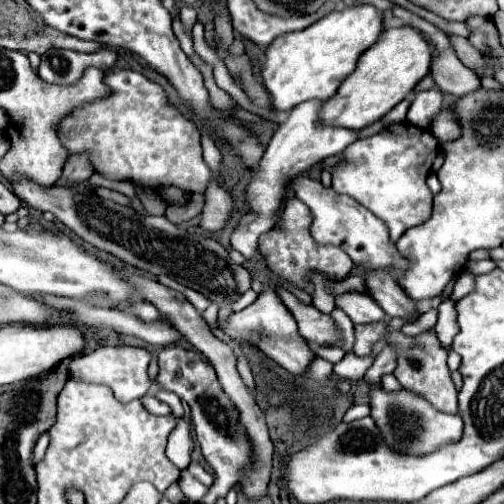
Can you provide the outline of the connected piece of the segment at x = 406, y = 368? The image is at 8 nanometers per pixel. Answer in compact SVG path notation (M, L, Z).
M431 330L417 338L407 338L401 332L391 332L387 334L387 342L399 348L399 364L397 364L397 370L393 372L399 384L405 390L413 390L425 396L437 410L447 414L457 414L457 390L451 380L451 372L447 368L447 352L439 344L435 332Z

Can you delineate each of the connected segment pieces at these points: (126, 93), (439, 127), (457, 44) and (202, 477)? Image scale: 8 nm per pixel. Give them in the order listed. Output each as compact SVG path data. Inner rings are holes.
M131 69L107 72L105 84L113 90L107 100L97 100L89 104L89 108L75 110L59 126L65 148L69 148L71 154L91 152L91 156L95 156L95 172L113 180L129 178L153 188L179 186L191 194L205 192L211 170L201 154L199 132L191 120L167 102L163 88ZM125 84L133 86L125 90Z
M447 98L443 110L439 112L439 118L433 120L431 124L431 132L435 132L437 140L443 144L447 140L455 140L459 136L459 126L457 126L457 120L455 120L455 114L451 110L451 100Z
M451 34L449 38L451 38L451 44L453 44L453 48L455 48L459 60L461 60L467 68L471 68L473 72L477 72L479 76L491 74L491 68L489 68L487 60L469 44L469 40L465 40L465 38L461 38L461 36L453 36L453 34Z
M191 462L187 470L189 470L189 472L191 472L191 474L193 474L193 476L195 476L199 482L203 482L205 486L211 486L211 484L213 484L213 476L211 476L211 474L209 474L209 472L207 472L207 470L201 466L201 464Z

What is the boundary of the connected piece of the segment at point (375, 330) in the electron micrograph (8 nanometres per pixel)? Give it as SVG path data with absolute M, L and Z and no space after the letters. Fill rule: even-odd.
M357 324L355 326L355 348L353 352L357 356L369 356L373 344L381 338L381 334L387 330L385 324Z

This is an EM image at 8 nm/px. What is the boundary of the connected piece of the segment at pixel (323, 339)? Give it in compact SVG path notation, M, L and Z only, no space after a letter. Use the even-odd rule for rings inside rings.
M277 286L275 288L277 296L281 298L281 302L285 304L285 308L293 314L293 318L299 324L299 334L317 346L325 346L325 344L337 344L339 342L339 332L337 326L333 322L333 318L329 314L321 314L315 306L307 306L301 300L297 300L291 292L287 292L285 288Z

